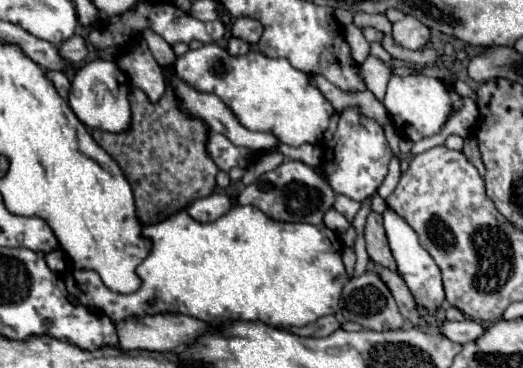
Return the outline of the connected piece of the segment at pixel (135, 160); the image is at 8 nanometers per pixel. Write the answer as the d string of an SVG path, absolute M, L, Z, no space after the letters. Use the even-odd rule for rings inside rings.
M165 84L165 94L155 104L139 88L131 90L129 102L133 112L131 130L123 134L91 130L91 136L121 166L135 196L135 216L139 222L143 226L157 224L185 210L193 200L209 196L215 190L219 168L205 148L207 124L181 108L171 84Z

